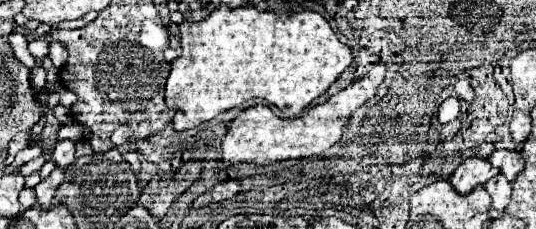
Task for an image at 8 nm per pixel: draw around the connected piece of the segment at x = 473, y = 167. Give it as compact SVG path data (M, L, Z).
M471 157L465 159L455 173L449 177L449 183L453 185L453 189L459 195L467 195L471 193L475 187L485 185L491 177L499 175L499 169L495 169L487 159L479 159L479 157Z

